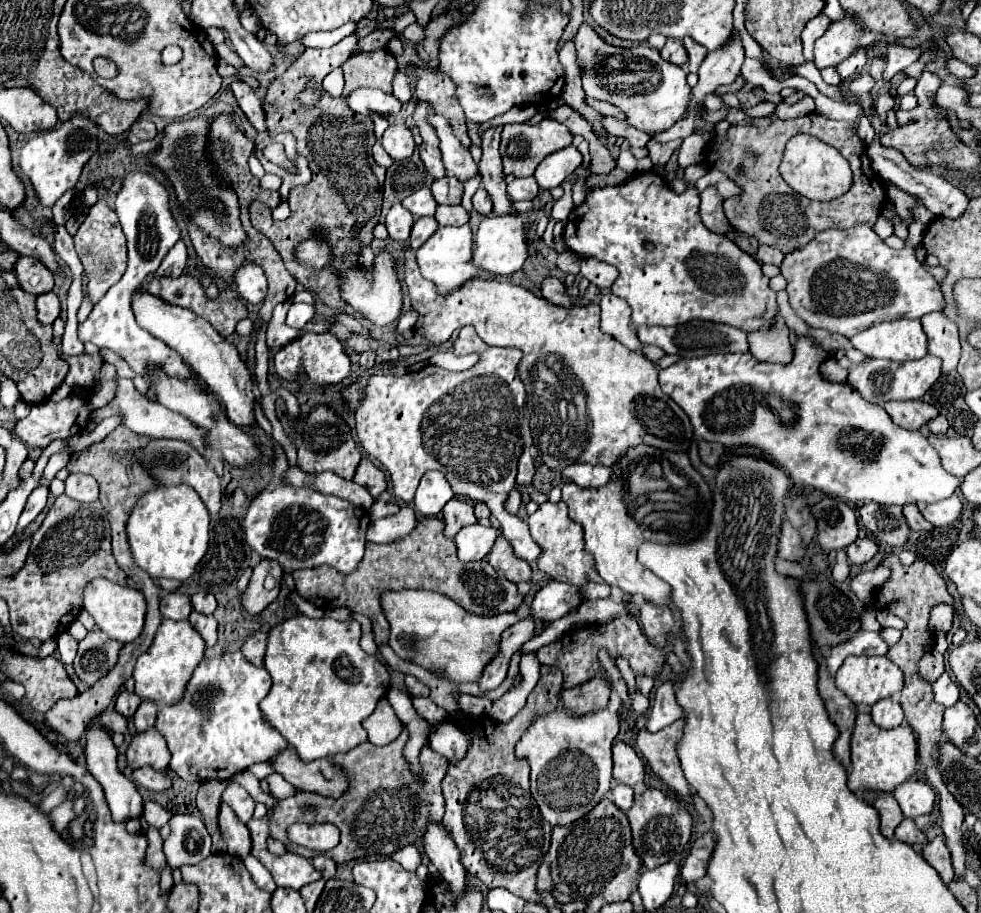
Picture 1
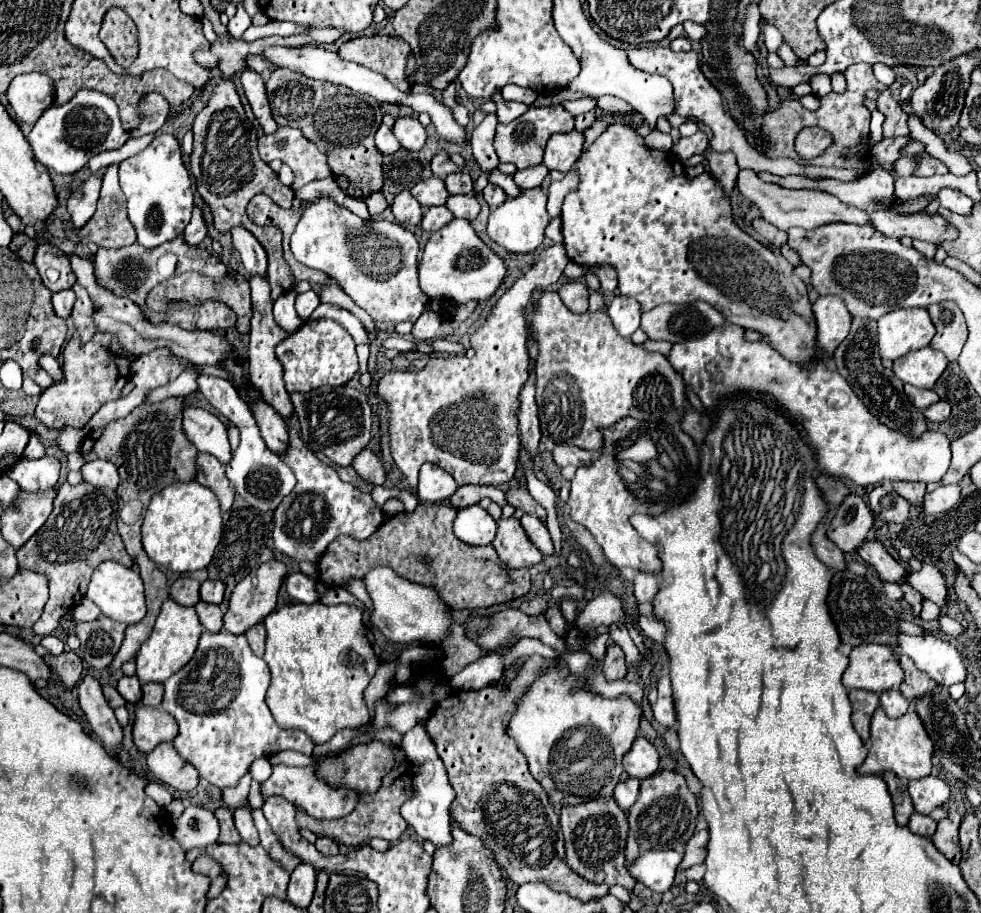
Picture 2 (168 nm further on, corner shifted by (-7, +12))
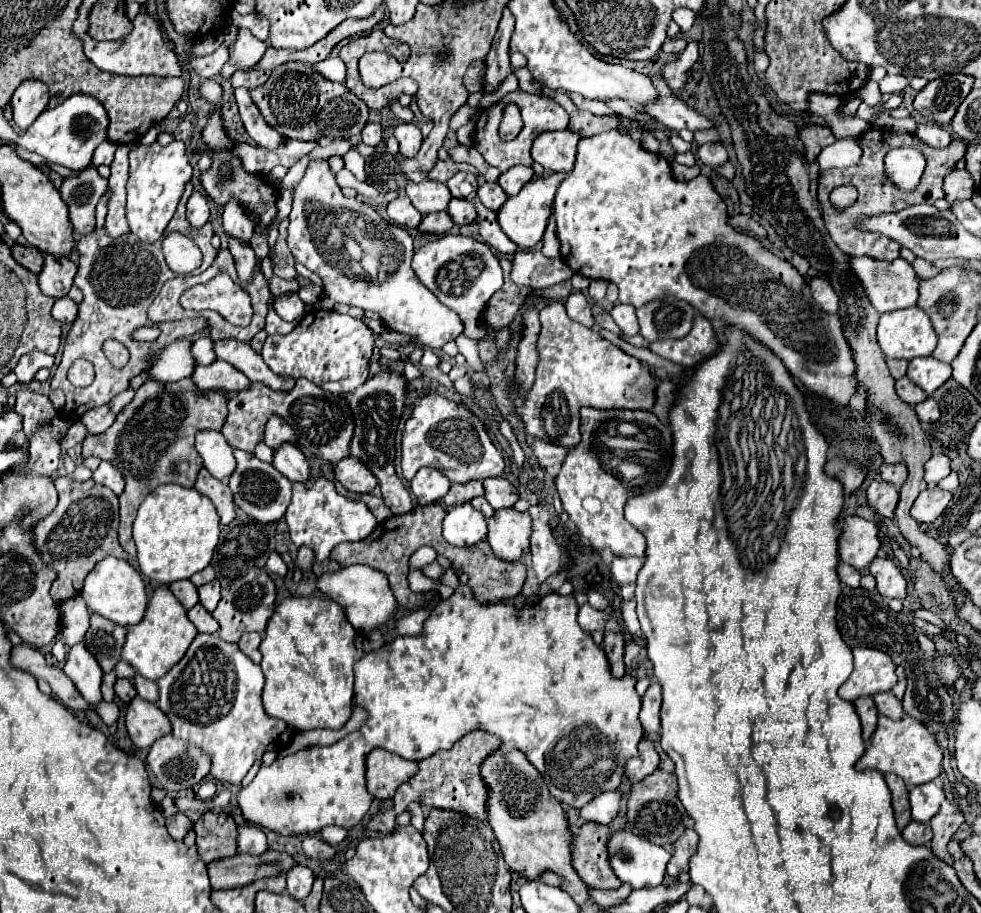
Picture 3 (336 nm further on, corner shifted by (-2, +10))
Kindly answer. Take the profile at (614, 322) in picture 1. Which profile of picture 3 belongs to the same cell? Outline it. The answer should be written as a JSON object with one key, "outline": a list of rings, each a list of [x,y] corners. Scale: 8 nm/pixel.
{"outline":[[[615,305],[609,315],[613,317],[613,321],[621,327],[621,331],[625,335],[637,335],[639,333],[639,325],[637,325],[637,315],[635,315],[635,307],[631,305]]]}

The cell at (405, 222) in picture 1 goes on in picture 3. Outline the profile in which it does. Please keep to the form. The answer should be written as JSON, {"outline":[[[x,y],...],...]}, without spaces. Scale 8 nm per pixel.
{"outline":[[[401,191],[399,197],[395,201],[391,201],[387,205],[387,215],[391,219],[391,223],[401,225],[405,229],[415,229],[421,223],[421,213],[411,205],[411,201],[407,199],[407,195]]]}

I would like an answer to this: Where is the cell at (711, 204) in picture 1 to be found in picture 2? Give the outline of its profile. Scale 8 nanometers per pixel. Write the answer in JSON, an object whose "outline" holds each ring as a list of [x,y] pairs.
{"outline":[[[708,151],[708,153],[704,153],[704,159],[708,161],[710,173],[716,177],[716,181],[724,187],[726,193],[730,193],[736,183],[736,175],[740,171],[736,165],[736,157],[732,157],[732,153]]]}

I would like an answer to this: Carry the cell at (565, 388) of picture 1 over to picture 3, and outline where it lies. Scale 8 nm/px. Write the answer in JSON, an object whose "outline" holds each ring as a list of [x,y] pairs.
{"outline":[[[561,301],[555,303],[547,303],[541,309],[541,333],[539,333],[539,341],[537,341],[537,349],[539,349],[539,367],[537,367],[537,377],[535,377],[535,385],[529,391],[527,399],[521,401],[513,395],[515,399],[515,409],[521,415],[525,429],[529,435],[549,441],[549,443],[559,443],[561,447],[575,447],[579,445],[581,439],[581,431],[579,431],[579,409],[581,407],[595,407],[595,409],[647,409],[651,411],[655,405],[655,389],[657,389],[657,377],[643,367],[643,363],[631,355],[627,355],[625,351],[621,351],[617,345],[613,345],[611,341],[603,339],[595,329],[583,327],[581,323],[575,323],[567,317],[565,313],[565,305]]]}

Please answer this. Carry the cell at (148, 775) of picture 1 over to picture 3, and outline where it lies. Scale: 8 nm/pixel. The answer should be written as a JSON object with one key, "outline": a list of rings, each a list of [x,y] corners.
{"outline":[[[165,735],[151,747],[147,765],[165,791],[177,793],[201,783],[209,773],[211,761],[199,747]]]}

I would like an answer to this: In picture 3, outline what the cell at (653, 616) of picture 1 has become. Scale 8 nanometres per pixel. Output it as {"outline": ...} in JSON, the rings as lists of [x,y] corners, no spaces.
{"outline":[[[613,557],[611,575],[619,585],[635,583],[641,565],[643,565],[643,559],[639,557]]]}

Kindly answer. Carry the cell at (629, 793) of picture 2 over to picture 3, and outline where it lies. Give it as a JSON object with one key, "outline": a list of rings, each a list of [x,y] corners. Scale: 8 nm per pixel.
{"outline":[[[607,791],[597,795],[593,801],[589,801],[581,811],[579,817],[583,821],[595,821],[595,823],[603,823],[609,825],[617,813],[619,813],[619,801],[621,801],[621,791]]]}

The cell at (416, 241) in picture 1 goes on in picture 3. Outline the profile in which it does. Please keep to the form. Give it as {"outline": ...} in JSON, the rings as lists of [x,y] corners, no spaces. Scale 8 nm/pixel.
{"outline":[[[437,211],[429,213],[421,219],[421,225],[417,227],[421,233],[433,233],[433,235],[443,235],[453,227],[453,221],[447,211]]]}

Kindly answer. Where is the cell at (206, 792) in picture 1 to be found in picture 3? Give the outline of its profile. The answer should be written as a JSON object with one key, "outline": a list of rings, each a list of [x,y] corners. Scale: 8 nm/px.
{"outline":[[[207,811],[195,823],[197,851],[205,863],[237,853],[237,823],[229,813]]]}

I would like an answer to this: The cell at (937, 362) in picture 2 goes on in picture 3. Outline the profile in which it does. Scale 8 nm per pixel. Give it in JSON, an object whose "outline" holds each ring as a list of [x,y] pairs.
{"outline":[[[915,357],[909,361],[907,377],[917,387],[921,387],[927,395],[931,395],[937,387],[941,387],[951,377],[951,365],[935,357]]]}

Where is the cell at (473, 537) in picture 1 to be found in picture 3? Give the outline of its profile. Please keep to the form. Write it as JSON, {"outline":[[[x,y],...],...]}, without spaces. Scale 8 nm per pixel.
{"outline":[[[471,503],[457,505],[443,521],[443,537],[455,547],[475,545],[487,537],[487,521]]]}

